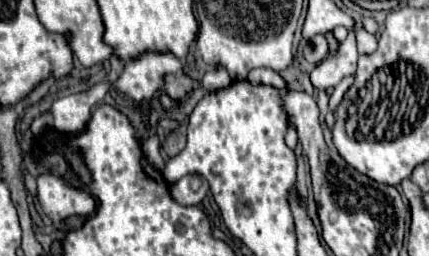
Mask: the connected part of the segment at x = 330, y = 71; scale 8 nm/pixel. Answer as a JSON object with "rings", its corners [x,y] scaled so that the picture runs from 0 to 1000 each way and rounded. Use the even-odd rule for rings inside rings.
{"rings":[[[814,117],[809,148],[790,172],[786,211],[753,234],[723,285],[723,313],[744,355],[767,340],[781,340],[800,313],[800,301],[823,293],[832,266],[832,172],[828,172],[828,125]]]}

